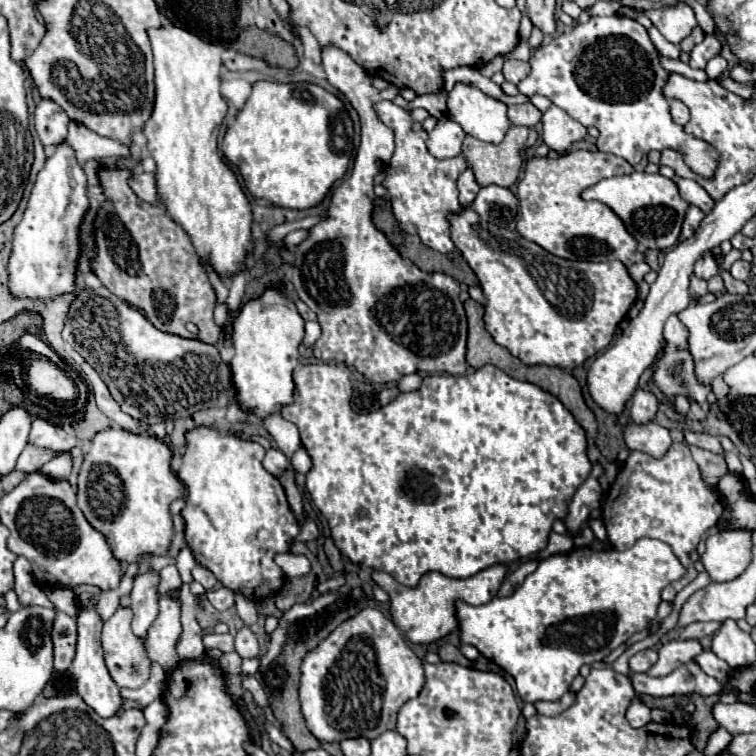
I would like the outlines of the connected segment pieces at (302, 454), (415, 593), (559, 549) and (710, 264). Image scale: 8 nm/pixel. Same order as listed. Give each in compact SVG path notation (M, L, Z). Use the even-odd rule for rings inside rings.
M301 447L295 455L293 455L293 459L291 459L291 465L295 467L295 471L299 471L299 473L307 473L309 469L311 469L311 459L309 459L309 455L307 455L307 451Z
M501 563L487 567L467 579L451 579L437 571L431 571L421 577L417 587L405 587L399 581L395 581L389 573L383 573L383 571L375 571L371 577L381 589L387 591L391 601L393 623L405 633L405 637L413 643L431 643L439 637L445 637L457 627L457 619L455 619L457 599L465 603L489 603L497 595L505 573L507 573L507 565L501 565Z
M551 532L549 536L549 542L547 547L541 551L541 554L536 556L537 559L543 560L553 554L557 553L568 553L573 549L574 545L572 544L572 538L565 537L561 534L556 534L555 532Z
M711 253L703 255L701 259L697 259L697 263L695 263L695 275L701 277L701 279L709 279L709 277L717 275L717 261L715 261L715 257Z

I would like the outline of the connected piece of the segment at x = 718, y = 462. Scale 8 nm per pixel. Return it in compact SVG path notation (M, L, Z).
M689 447L691 453L693 453L693 459L699 463L701 471L703 471L703 477L709 485L717 487L717 481L723 473L727 473L727 465L725 465L725 459L721 455L715 455L711 451L703 451L699 447Z

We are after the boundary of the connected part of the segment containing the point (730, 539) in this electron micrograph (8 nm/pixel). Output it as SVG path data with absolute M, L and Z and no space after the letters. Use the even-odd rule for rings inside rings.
M723 529L707 537L707 549L701 561L705 571L711 575L711 581L731 581L747 569L753 549L751 535L749 529Z

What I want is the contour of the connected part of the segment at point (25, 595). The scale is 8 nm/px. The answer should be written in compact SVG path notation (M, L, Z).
M17 557L13 563L15 591L21 605L41 605L41 587L33 577L31 563L25 557Z

